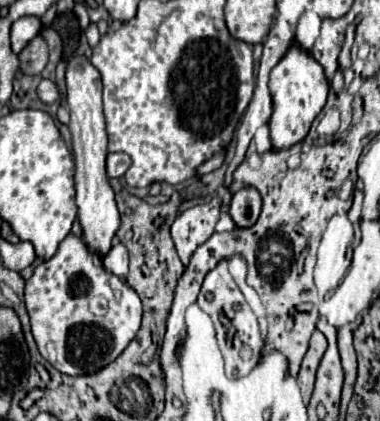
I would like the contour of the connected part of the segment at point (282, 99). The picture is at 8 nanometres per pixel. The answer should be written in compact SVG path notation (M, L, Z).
M293 44L285 58L271 70L271 80L269 80L269 90L273 96L273 114L269 120L271 128L271 144L273 150L281 152L291 148L293 144L301 142L311 128L311 122L315 116L323 110L327 92L329 92L329 82L323 74L323 68L315 58L311 58L309 52Z

